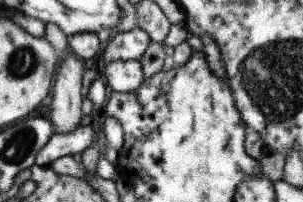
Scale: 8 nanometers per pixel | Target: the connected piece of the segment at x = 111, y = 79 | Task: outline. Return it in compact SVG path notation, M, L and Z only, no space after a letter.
M112 60L104 66L105 82L111 91L131 93L144 81L138 60Z

